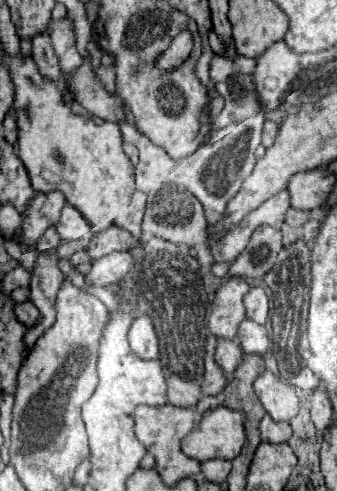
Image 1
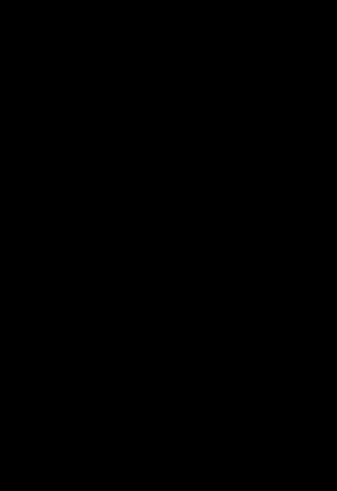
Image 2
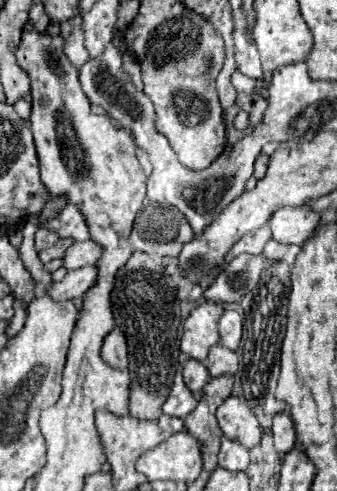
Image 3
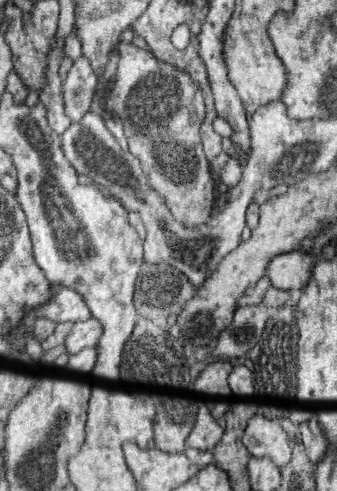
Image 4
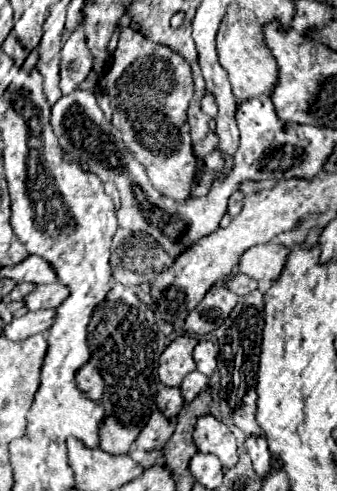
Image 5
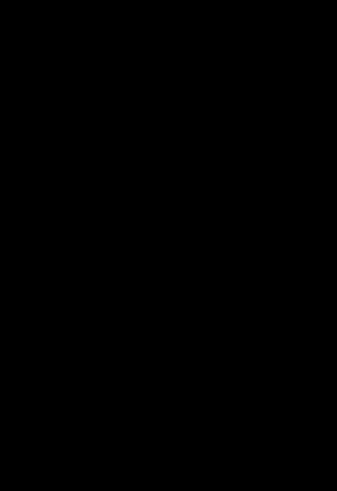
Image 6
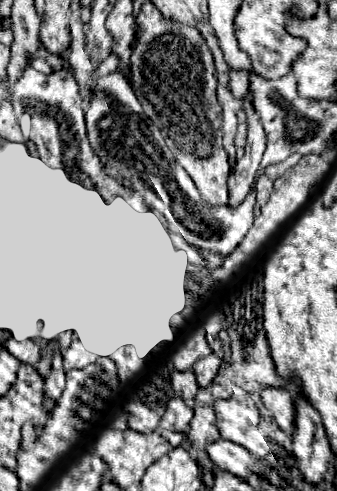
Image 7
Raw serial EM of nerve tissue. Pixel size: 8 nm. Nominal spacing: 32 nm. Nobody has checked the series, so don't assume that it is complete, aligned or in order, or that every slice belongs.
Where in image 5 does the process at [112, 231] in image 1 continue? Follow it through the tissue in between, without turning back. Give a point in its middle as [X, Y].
[48, 296]

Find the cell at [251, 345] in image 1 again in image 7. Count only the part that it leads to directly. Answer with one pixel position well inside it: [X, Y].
[206, 368]

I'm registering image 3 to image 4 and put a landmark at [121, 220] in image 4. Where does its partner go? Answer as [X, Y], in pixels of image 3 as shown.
[128, 155]

